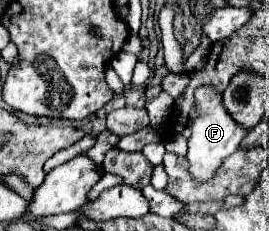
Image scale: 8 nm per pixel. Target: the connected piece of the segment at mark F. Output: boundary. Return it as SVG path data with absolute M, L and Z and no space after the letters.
M200 87L196 91L196 109L198 109L198 119L192 123L190 131L190 139L188 139L188 173L192 177L194 183L204 183L204 181L210 181L216 171L220 169L220 165L224 163L224 159L228 155L232 155L240 141L244 139L244 135L248 133L248 129L240 127L238 123L234 123L224 105L222 105L222 99L216 95L216 89L214 87Z

